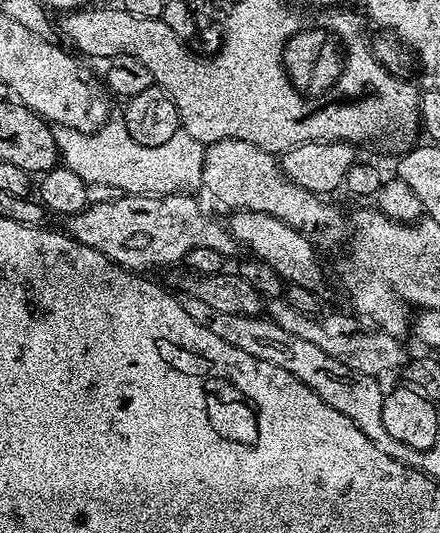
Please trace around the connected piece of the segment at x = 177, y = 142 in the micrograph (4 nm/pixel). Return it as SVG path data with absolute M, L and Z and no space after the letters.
M121 119L106 121L96 133L80 133L74 129L58 128L56 135L57 152L63 165L79 175L87 186L106 184L107 187L119 189L125 195L134 193L164 195L166 193L189 193L193 191L193 188L201 185L205 146L191 139L191 135L187 135L184 131L171 135L171 139L159 147L143 147L143 143L135 143L135 139L127 135L127 127Z

